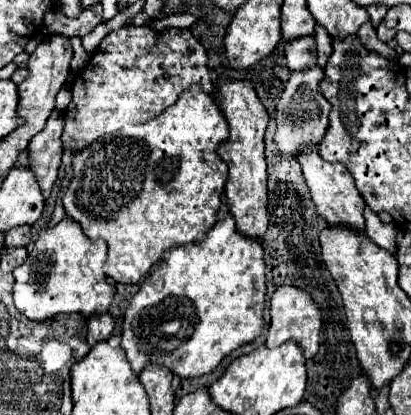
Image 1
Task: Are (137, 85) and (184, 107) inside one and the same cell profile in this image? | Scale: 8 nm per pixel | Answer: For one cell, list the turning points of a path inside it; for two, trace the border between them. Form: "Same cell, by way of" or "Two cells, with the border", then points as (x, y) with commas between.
Two cells, with the border (130, 126), (147, 123), (154, 119), (154, 117), (161, 115), (193, 86), (198, 86), (204, 93), (211, 94)

